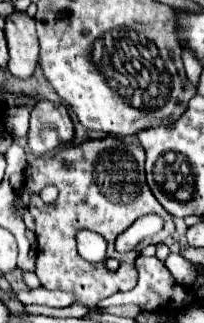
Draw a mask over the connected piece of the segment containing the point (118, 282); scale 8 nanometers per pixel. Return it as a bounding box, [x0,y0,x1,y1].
[23,136,175,306]

